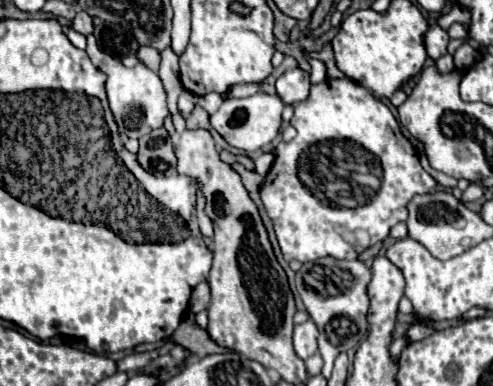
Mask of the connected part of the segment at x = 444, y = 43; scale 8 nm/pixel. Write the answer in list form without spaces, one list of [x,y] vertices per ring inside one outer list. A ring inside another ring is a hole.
[[[438,24],[430,26],[430,30],[426,32],[426,38],[424,38],[424,44],[426,44],[426,52],[432,60],[438,60],[440,56],[446,54],[446,48],[448,48],[448,32],[442,30]]]

